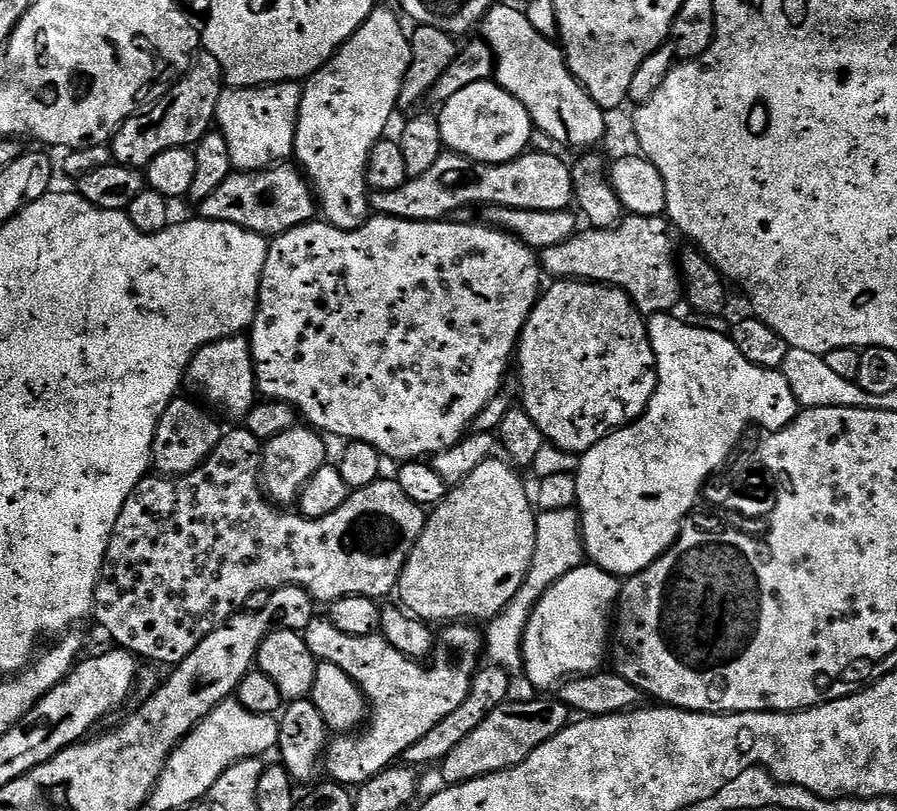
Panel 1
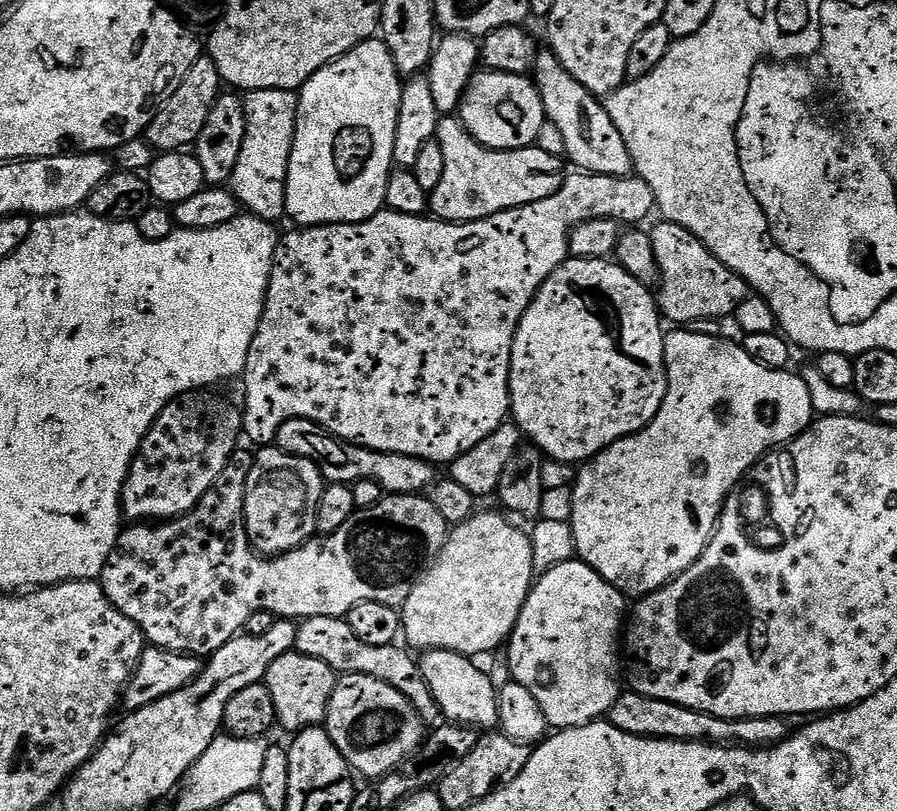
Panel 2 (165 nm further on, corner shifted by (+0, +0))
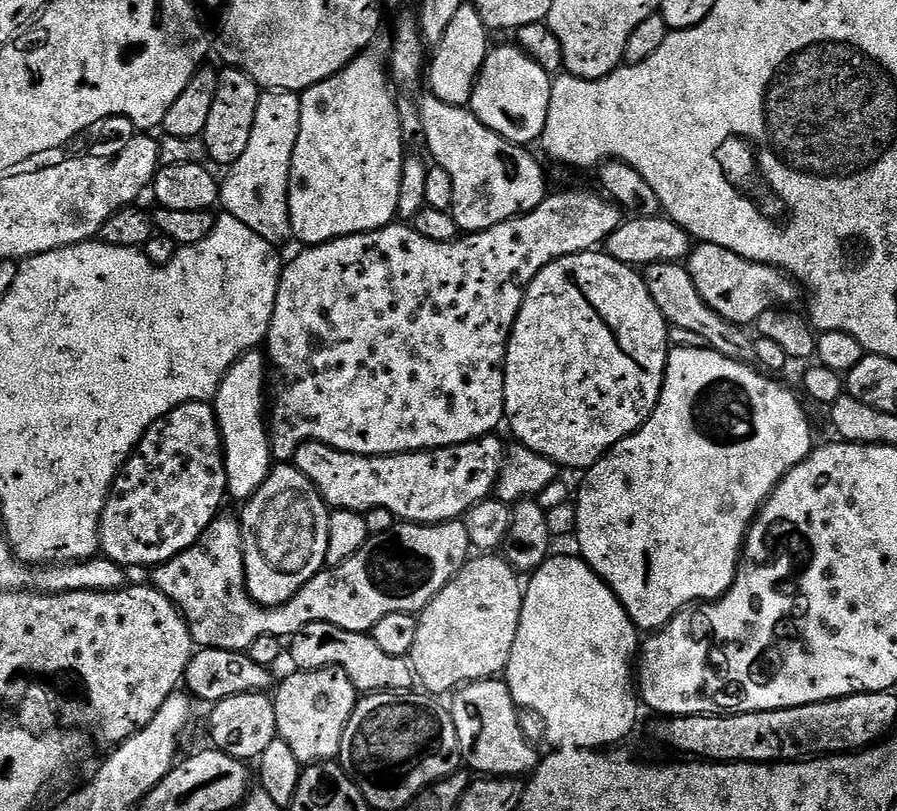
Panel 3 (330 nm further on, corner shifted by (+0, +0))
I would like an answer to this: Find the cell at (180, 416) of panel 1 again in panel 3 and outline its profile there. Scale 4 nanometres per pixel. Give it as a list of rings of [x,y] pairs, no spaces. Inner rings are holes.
[[[203,400],[186,402],[158,418],[125,460],[100,515],[99,551],[125,570],[164,564],[194,544],[221,513],[226,501],[228,475],[224,469],[224,443],[216,421],[216,409]]]

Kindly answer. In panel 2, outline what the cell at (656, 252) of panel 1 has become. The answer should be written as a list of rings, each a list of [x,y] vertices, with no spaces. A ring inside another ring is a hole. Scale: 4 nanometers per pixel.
[[[660,222],[656,229],[651,229],[650,235],[654,258],[660,267],[658,307],[665,321],[673,320],[676,323],[673,325],[685,326],[699,319],[724,322],[734,316],[738,306],[750,295],[749,286],[742,277],[734,274],[734,270],[727,268],[704,243],[682,226]]]

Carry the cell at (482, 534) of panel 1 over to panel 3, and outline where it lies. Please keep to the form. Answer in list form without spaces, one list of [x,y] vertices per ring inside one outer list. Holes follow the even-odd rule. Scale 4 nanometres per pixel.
[[[476,554],[464,569],[441,590],[418,616],[418,634],[410,663],[419,687],[428,692],[455,693],[456,689],[472,684],[475,680],[499,677],[507,669],[510,650],[514,650],[514,638],[518,634],[518,622],[522,618],[522,602],[525,585],[520,584],[517,570],[500,554]]]

